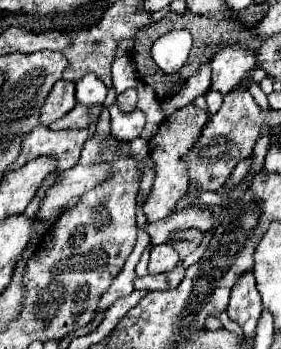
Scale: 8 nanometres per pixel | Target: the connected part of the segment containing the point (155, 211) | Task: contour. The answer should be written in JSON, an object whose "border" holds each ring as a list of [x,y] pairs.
{"border":[[[189,103],[181,109],[177,109],[173,115],[169,115],[157,129],[157,133],[149,139],[149,157],[153,161],[153,169],[155,169],[155,179],[153,179],[153,187],[145,199],[143,211],[147,215],[147,221],[159,221],[165,219],[167,215],[173,213],[177,201],[187,193],[187,167],[183,163],[183,155],[189,151],[189,147],[193,145],[193,141],[197,139],[201,127],[207,121],[207,111],[199,109],[197,105]]]}

